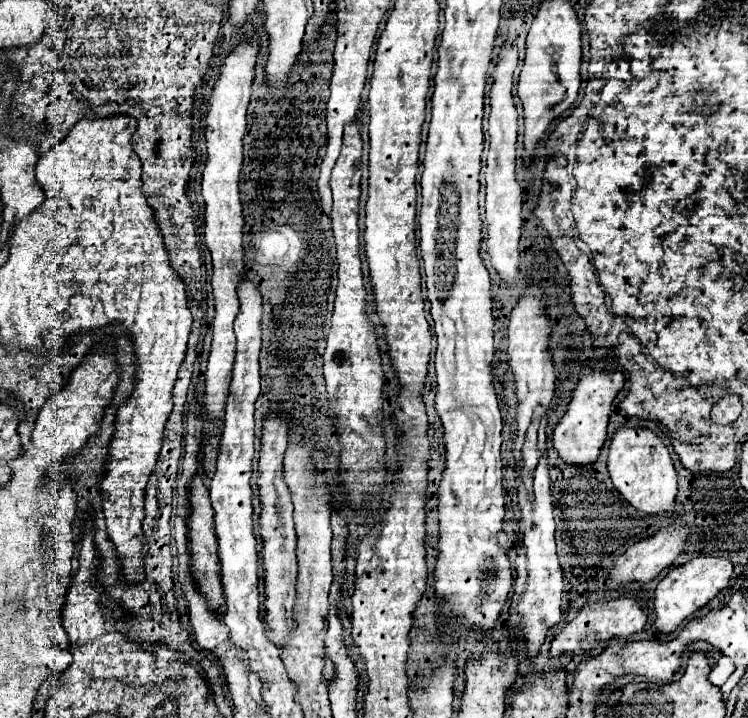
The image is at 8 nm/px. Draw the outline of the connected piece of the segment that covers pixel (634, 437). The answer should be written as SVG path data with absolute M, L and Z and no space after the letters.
M620 428L610 444L608 454L608 472L616 490L636 508L646 514L664 514L670 512L676 500L678 484L676 470L672 466L670 452L662 440L652 430L634 430Z

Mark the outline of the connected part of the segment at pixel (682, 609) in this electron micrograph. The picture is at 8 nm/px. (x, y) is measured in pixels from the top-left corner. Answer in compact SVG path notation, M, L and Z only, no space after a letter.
M698 556L690 562L672 568L666 578L662 578L654 592L654 610L656 610L656 628L662 634L672 634L686 618L696 610L704 608L720 590L724 590L732 576L732 562L726 558Z

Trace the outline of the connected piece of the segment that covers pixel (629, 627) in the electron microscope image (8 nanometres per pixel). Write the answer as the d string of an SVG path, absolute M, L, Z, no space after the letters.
M626 596L620 600L610 600L604 604L586 604L576 620L572 620L570 624L566 624L564 628L560 628L560 634L552 640L552 648L550 648L550 656L564 656L564 654L584 654L592 650L592 642L596 640L610 640L610 638L630 638L636 632L642 632L646 624L646 614L640 608L640 604Z

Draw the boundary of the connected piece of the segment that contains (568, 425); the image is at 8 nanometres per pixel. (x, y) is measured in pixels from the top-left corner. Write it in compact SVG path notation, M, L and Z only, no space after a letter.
M584 368L584 376L580 378L576 390L572 392L568 410L552 434L552 446L566 464L590 466L596 462L600 448L606 440L612 402L622 388L624 388L624 376L620 372L598 372L592 368Z

